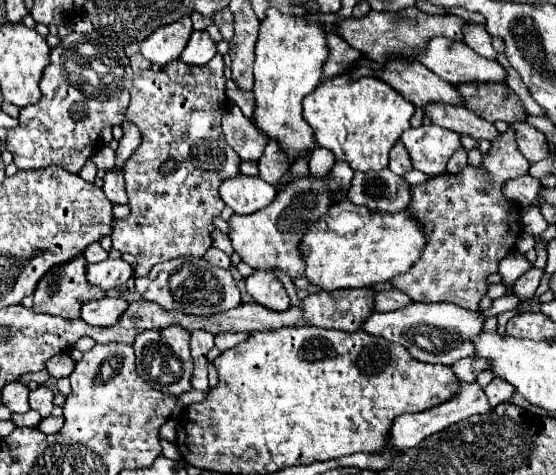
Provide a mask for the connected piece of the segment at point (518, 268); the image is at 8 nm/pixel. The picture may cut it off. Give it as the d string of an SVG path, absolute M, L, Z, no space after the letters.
M513 251L499 261L499 271L497 273L501 275L503 284L513 285L523 273L529 270L529 267L531 267L531 263L525 259L525 255Z

